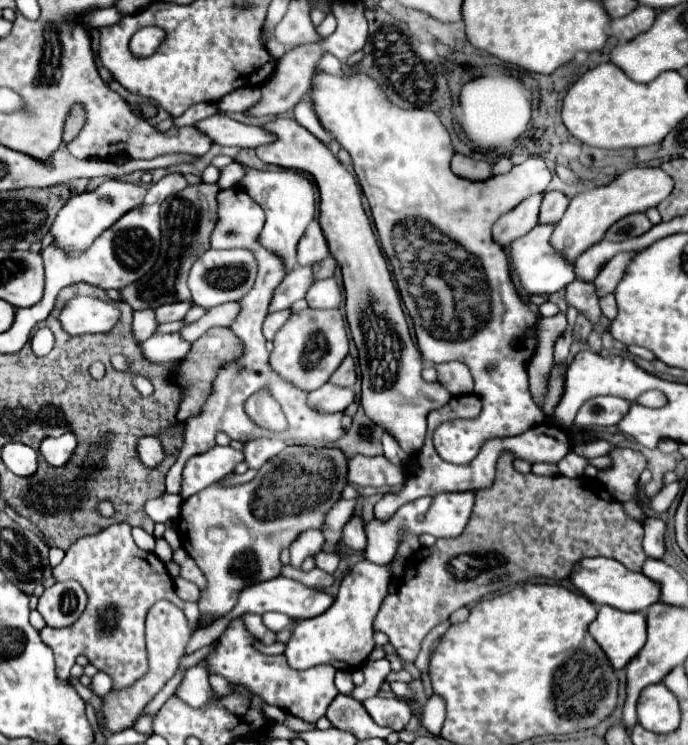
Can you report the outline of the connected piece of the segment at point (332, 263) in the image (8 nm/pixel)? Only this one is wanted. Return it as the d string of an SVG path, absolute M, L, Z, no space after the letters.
M327 256L325 260L321 260L321 262L313 264L315 280L319 280L319 278L329 278L329 276L333 276L335 268L337 268L337 260L335 260L333 256Z

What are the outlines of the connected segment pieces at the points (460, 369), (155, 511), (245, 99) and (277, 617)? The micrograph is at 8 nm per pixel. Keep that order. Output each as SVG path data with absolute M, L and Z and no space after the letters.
M445 362L435 366L439 374L439 384L447 388L453 396L463 396L473 392L473 378L469 374L469 368L461 362Z
M163 494L159 498L153 498L145 504L145 512L155 520L155 522L171 522L179 518L179 508L181 508L183 498L179 494Z
M245 86L245 88L237 88L235 92L231 92L231 98L223 98L219 102L223 112L245 112L247 108L251 108L257 100L261 98L259 88L253 86Z
M269 612L269 614L263 616L263 624L265 624L269 630L283 630L283 628L285 628L285 618L287 618L287 616Z

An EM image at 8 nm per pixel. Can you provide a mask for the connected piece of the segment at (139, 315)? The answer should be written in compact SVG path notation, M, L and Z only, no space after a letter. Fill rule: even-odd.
M147 308L147 310L135 310L133 316L133 332L137 336L137 340L145 340L151 338L157 330L157 318L155 318L155 310Z

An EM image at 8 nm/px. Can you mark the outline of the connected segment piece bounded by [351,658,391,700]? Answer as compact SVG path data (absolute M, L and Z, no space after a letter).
M383 658L383 660L367 660L365 666L363 666L365 684L363 686L357 686L355 690L351 690L353 692L351 698L365 700L369 696L375 696L389 672L391 672L391 666L389 666L389 660L387 658Z

